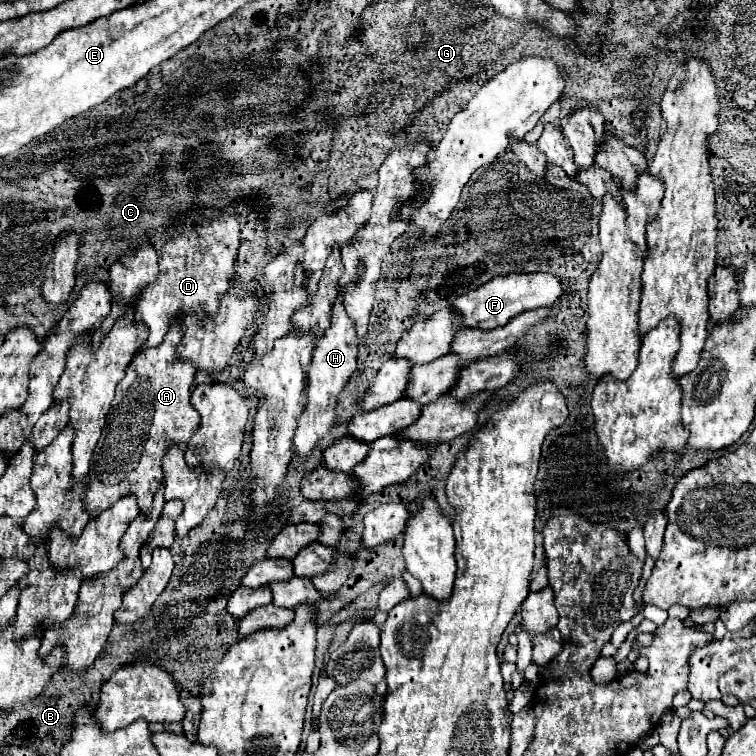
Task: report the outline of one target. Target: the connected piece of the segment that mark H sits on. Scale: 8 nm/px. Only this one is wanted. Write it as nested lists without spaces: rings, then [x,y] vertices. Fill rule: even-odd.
[[[338,294],[336,302],[332,306],[332,324],[316,340],[312,362],[310,362],[308,372],[306,372],[308,404],[298,418],[298,428],[296,428],[296,436],[294,436],[294,448],[296,448],[300,458],[308,458],[310,452],[314,450],[316,442],[332,430],[334,414],[336,414],[336,398],[356,370],[356,354],[358,354],[356,324],[348,318],[348,314],[342,306],[342,294]]]

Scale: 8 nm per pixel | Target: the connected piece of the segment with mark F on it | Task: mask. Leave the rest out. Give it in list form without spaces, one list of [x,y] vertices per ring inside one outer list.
[[[508,274],[508,276],[496,276],[488,284],[456,298],[452,304],[452,310],[460,314],[460,328],[478,328],[478,330],[492,330],[498,326],[506,326],[514,316],[544,308],[554,304],[554,300],[562,294],[566,284],[562,284],[556,276],[552,274]]]

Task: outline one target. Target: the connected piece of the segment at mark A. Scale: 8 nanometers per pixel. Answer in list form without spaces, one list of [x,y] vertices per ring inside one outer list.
[[[176,318],[156,348],[138,352],[132,364],[126,368],[126,376],[116,386],[102,436],[96,444],[86,488],[86,508],[90,516],[106,510],[116,498],[134,494],[140,504],[140,512],[148,514],[152,508],[154,492],[162,480],[162,456],[168,446],[178,444],[182,450],[190,442],[192,434],[200,428],[200,416],[190,404],[190,394],[196,388],[196,366],[192,362],[180,362],[176,346],[182,340],[182,320]]]

